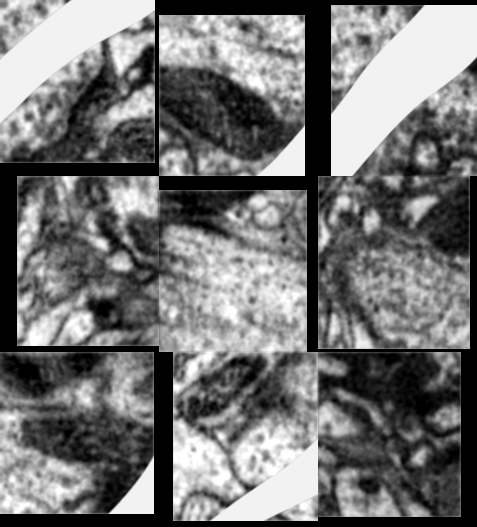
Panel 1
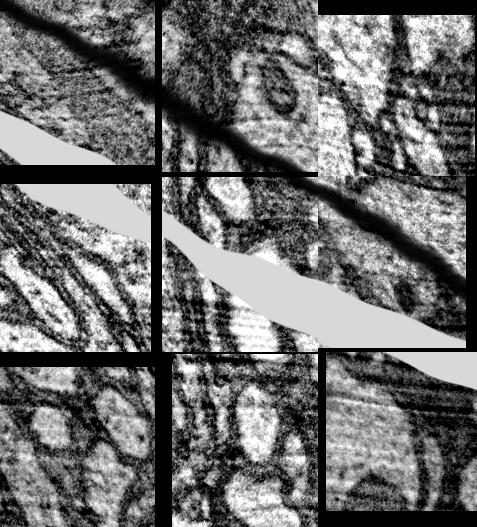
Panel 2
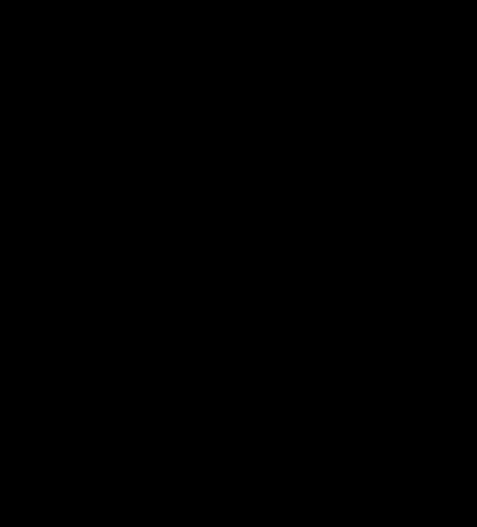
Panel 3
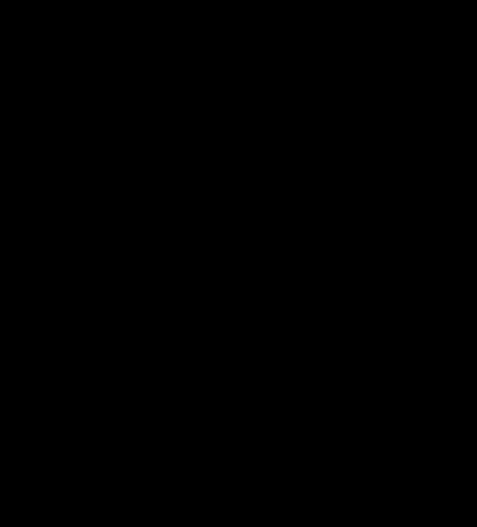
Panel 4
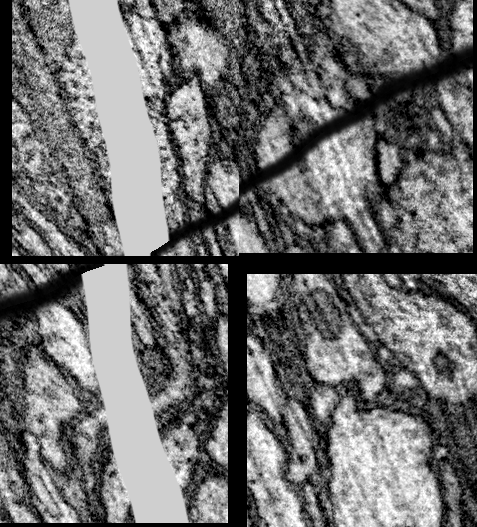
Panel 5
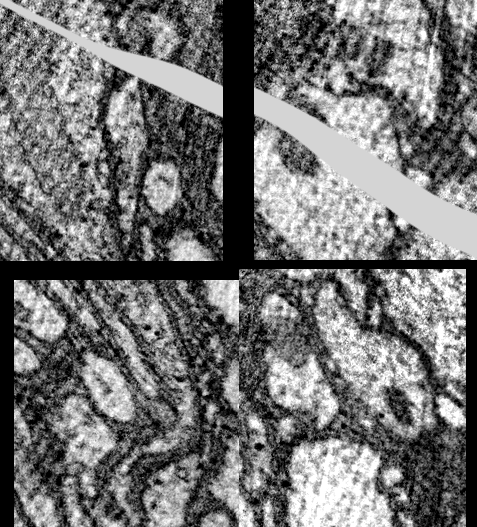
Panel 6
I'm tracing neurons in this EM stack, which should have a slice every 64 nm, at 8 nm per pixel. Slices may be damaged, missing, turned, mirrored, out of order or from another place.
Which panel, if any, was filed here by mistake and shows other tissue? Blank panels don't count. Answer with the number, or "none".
1

